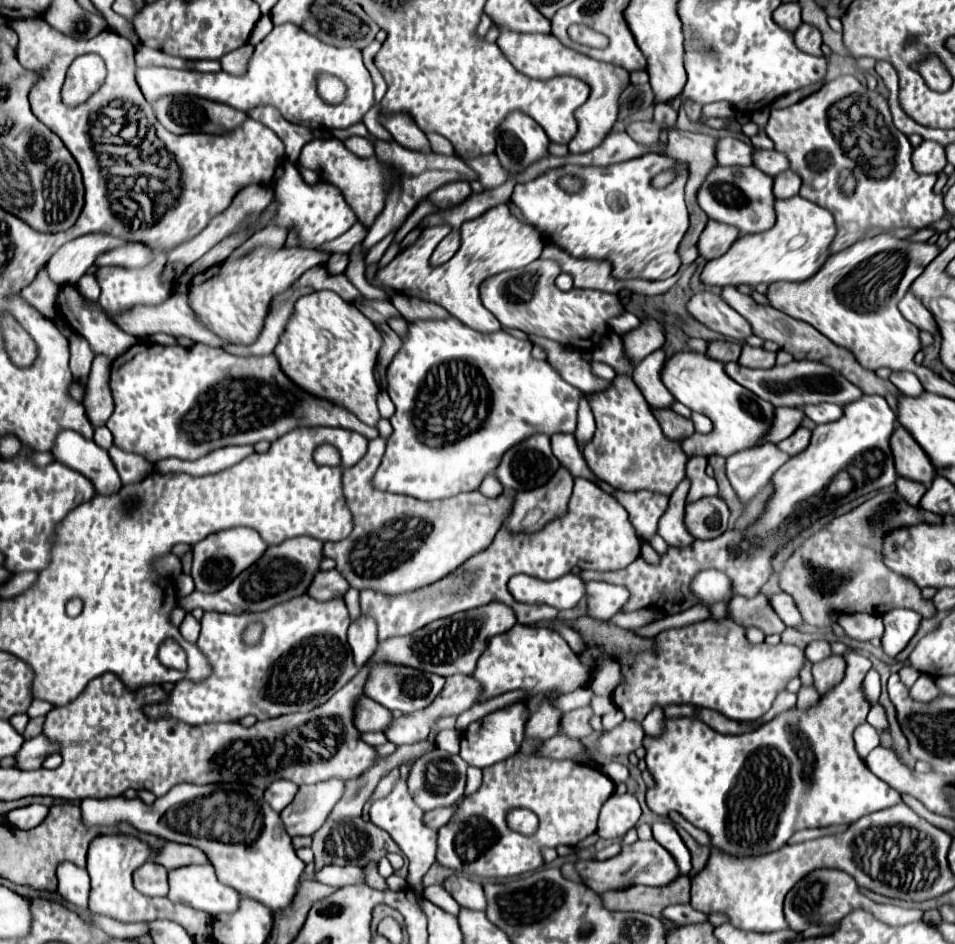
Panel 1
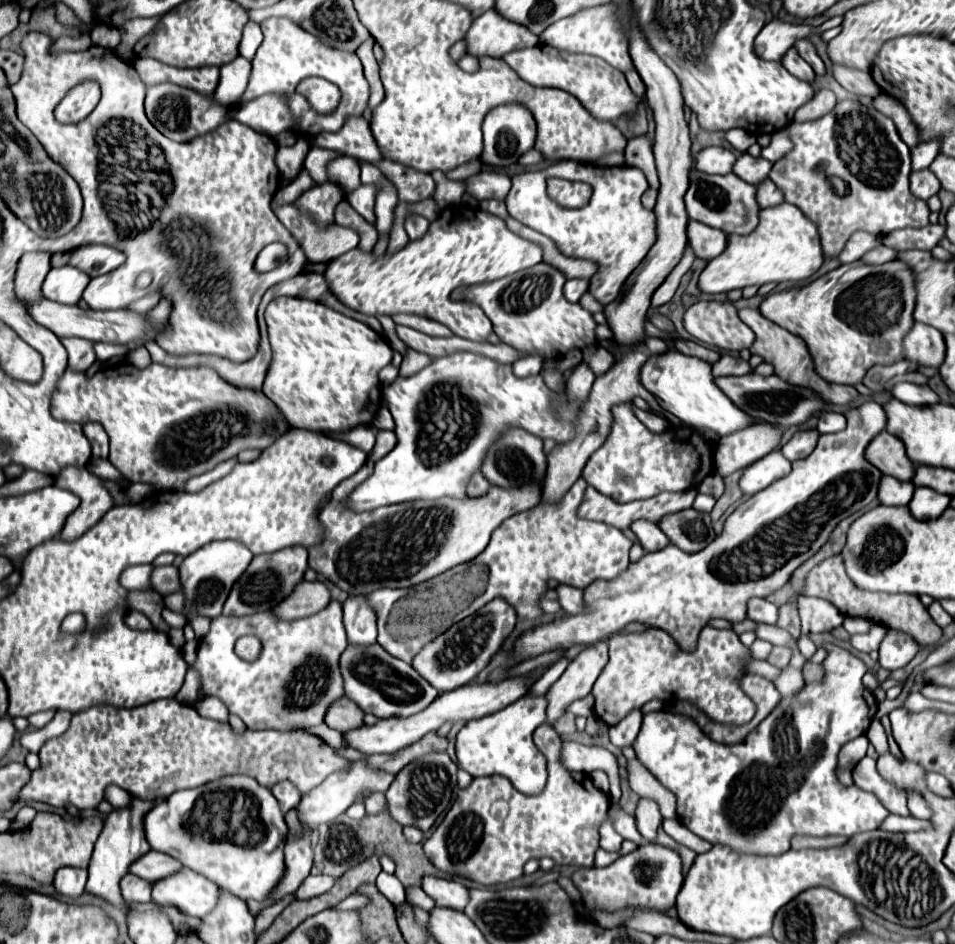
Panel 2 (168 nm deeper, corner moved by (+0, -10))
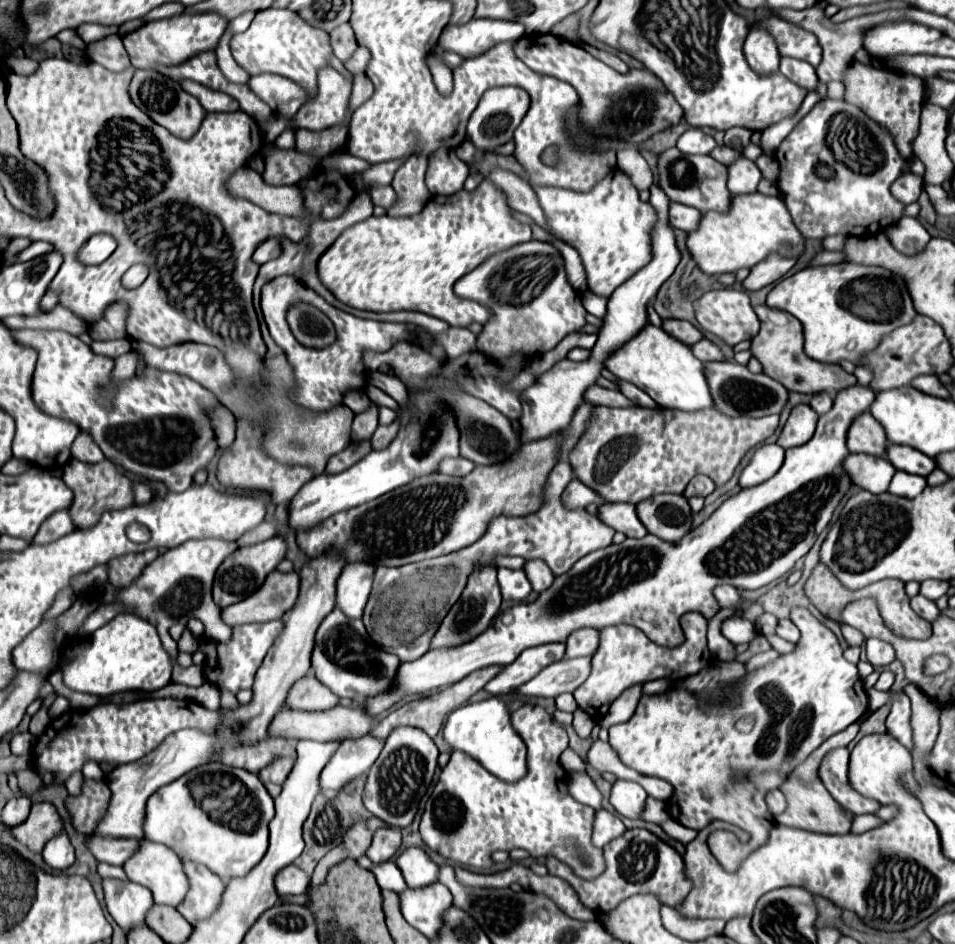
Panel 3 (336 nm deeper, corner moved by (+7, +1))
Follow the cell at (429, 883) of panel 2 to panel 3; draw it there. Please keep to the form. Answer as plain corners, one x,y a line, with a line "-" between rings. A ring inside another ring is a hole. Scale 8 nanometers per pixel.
407,848
397,858
395,864
399,866
405,882
409,888
421,888
427,884
437,882
437,864
421,850
421,848

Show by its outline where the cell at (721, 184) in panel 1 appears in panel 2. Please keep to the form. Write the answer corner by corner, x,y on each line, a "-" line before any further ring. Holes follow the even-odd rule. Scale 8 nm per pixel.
700,171
690,173
690,187
684,195
684,201
688,205
688,217
694,221
700,221
708,227
720,229
726,235
750,235
758,223
760,223
760,205
756,201
756,185
750,185
742,181
738,175
708,175

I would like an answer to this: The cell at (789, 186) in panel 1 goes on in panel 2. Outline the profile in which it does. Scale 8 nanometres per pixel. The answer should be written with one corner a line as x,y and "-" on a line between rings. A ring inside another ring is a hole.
766,179
764,183
758,185
756,199
758,199
760,207
776,207
776,205
784,203
784,193
770,179

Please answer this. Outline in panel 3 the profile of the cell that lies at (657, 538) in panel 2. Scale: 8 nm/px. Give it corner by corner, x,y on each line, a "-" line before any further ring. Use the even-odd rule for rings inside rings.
605,502
597,510
597,518
609,528
623,532
627,538
643,538
647,534
645,526
637,518
635,506
629,502

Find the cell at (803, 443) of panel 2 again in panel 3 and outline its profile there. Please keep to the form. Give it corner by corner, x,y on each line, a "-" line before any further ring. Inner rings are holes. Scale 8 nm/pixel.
797,404
789,414
787,424
783,426
777,444
783,448
801,446
811,440
815,426
817,426
817,414
813,412
813,408
809,404

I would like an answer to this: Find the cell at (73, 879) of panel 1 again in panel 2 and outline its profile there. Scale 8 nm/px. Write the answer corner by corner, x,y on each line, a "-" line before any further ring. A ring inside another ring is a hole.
64,867
64,869
56,871
56,875
54,875
54,887
56,887
56,891
60,895
70,897
70,899
78,899
84,893
86,877
88,877
88,873
84,869

